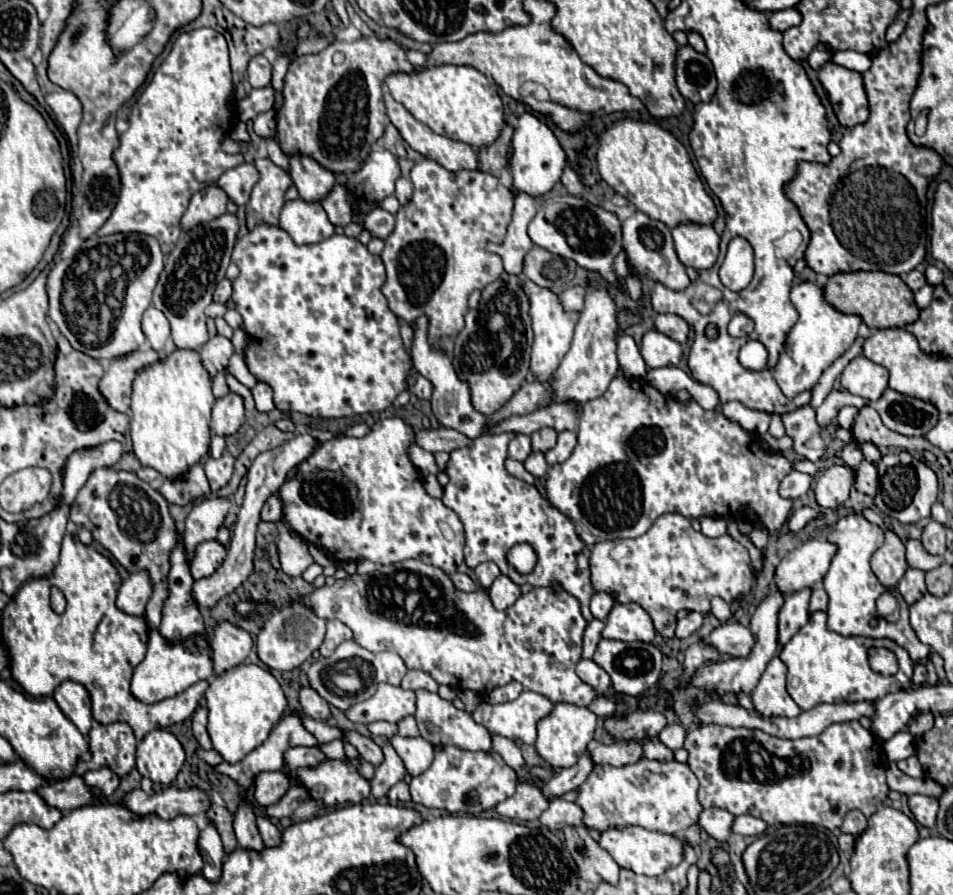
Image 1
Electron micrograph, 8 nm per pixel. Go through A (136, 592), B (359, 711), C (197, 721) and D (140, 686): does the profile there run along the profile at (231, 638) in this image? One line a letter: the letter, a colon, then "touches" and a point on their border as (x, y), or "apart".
A: apart
B: apart
C: apart
D: touches (211, 655)

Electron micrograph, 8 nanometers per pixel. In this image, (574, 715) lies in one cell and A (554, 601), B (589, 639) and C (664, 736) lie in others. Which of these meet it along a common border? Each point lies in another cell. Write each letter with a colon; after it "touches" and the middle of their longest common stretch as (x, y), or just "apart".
A: touches (570, 703)
B: apart
C: apart

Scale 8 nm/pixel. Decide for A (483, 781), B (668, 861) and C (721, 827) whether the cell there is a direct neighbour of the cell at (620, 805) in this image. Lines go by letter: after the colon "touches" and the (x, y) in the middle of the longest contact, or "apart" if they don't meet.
A: apart
B: touches (642, 827)
C: touches (698, 816)

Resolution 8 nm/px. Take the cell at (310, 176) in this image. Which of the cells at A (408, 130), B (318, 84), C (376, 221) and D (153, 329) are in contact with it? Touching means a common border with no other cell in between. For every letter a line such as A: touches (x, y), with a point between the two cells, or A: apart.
A: apart
B: touches (314, 161)
C: apart
D: apart

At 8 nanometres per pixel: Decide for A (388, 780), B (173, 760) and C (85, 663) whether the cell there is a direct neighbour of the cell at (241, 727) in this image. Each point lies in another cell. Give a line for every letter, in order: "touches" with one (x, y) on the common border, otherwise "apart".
A: apart
B: apart
C: touches (205, 691)

